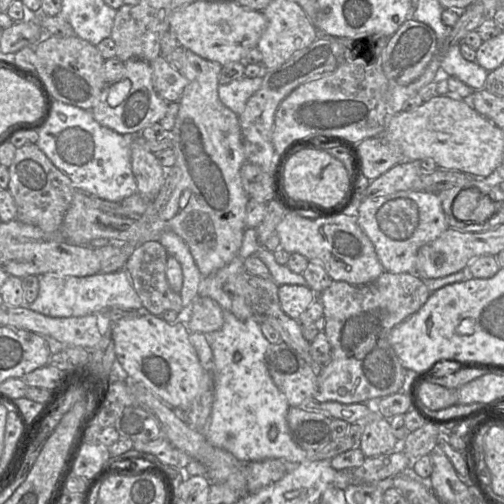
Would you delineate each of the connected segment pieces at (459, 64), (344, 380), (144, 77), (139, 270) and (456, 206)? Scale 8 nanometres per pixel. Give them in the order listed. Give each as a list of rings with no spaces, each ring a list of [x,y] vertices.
[[[460,44],[453,45],[446,52],[440,66],[440,76],[435,78],[438,95],[449,92],[447,78],[456,77],[474,91],[484,89],[488,71],[479,64],[466,60],[460,51]]]
[[[383,272],[376,280],[353,286],[333,281],[317,299],[323,305],[324,333],[331,346],[331,359],[317,375],[314,400],[342,404],[381,399],[404,389],[406,370],[389,343],[391,330],[416,313],[430,292],[415,273]]]
[[[140,59],[125,61],[124,69],[119,75],[131,81],[131,89],[128,96],[116,107],[108,104],[108,92],[110,84],[106,83],[100,95],[98,103],[92,108],[94,119],[102,126],[107,127],[121,135],[140,134],[151,124],[160,122],[167,112],[168,103],[162,99],[153,86],[153,70],[150,62]]]
[[[148,241],[134,249],[124,267],[143,308],[155,316],[167,310],[180,313],[184,309],[180,294],[172,291],[167,281],[168,257],[159,241]]]
[[[467,187],[459,193],[452,205],[453,216],[462,222],[481,224],[495,211],[495,204],[489,195],[478,187]]]

